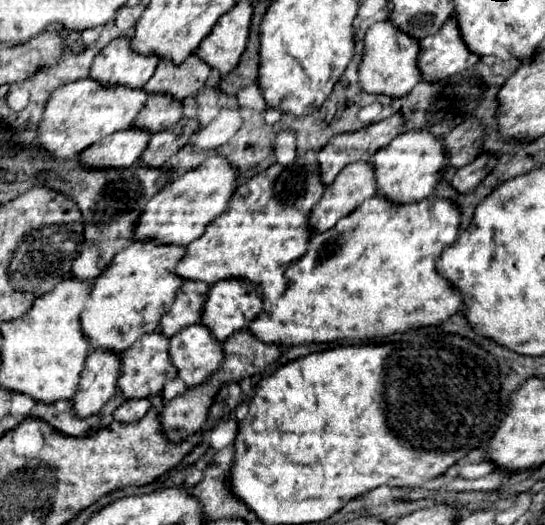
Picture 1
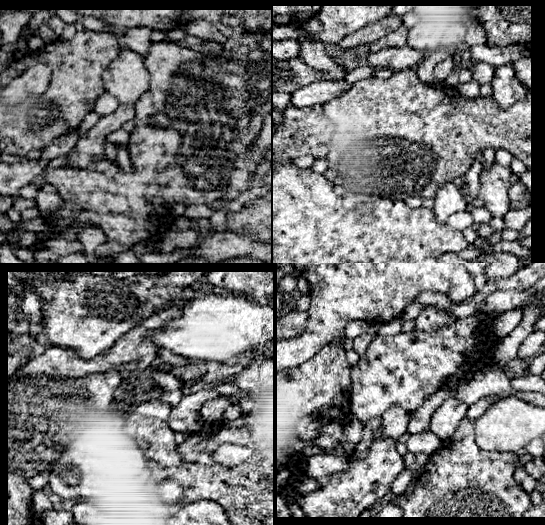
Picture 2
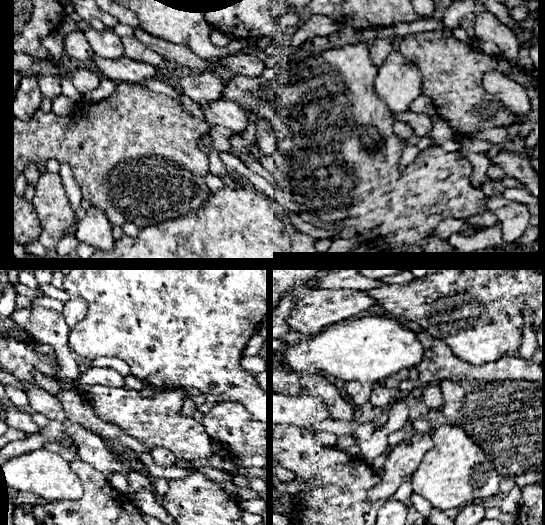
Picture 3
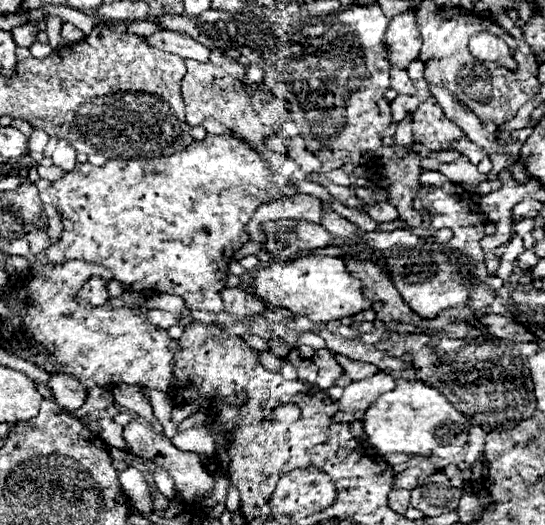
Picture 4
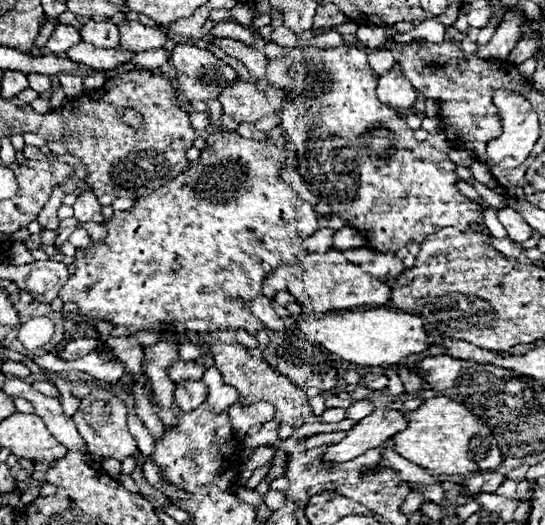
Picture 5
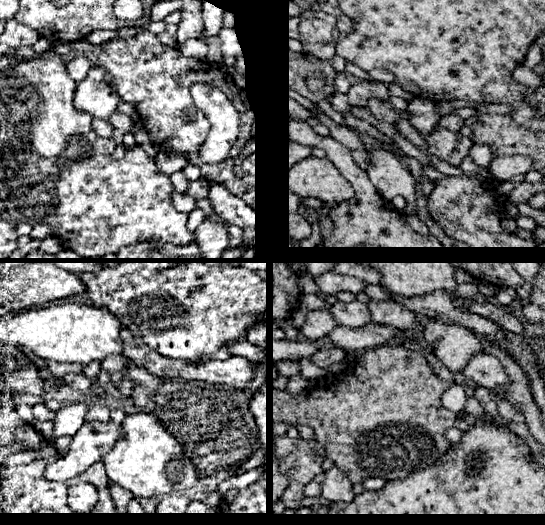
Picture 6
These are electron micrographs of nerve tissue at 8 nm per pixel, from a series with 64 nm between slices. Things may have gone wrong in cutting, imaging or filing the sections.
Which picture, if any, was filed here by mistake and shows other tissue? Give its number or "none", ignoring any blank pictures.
1

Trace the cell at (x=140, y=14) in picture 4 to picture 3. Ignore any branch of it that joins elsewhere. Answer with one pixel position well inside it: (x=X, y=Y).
(x=126, y=70)

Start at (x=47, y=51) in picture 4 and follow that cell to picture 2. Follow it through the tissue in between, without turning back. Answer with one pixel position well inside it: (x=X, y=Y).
(x=471, y=91)

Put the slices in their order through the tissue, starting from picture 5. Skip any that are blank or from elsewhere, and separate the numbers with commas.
5, 6, 3, 2, 4

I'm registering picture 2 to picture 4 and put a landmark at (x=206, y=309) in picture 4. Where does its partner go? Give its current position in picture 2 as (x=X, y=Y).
(x=327, y=335)

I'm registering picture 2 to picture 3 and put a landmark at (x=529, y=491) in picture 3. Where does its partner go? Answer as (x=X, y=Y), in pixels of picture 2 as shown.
(x=22, y=492)

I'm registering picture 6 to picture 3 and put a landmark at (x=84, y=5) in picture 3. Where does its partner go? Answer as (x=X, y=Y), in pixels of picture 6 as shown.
(x=324, y=275)

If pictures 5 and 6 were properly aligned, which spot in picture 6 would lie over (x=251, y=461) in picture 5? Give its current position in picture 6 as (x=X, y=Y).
(x=525, y=200)

